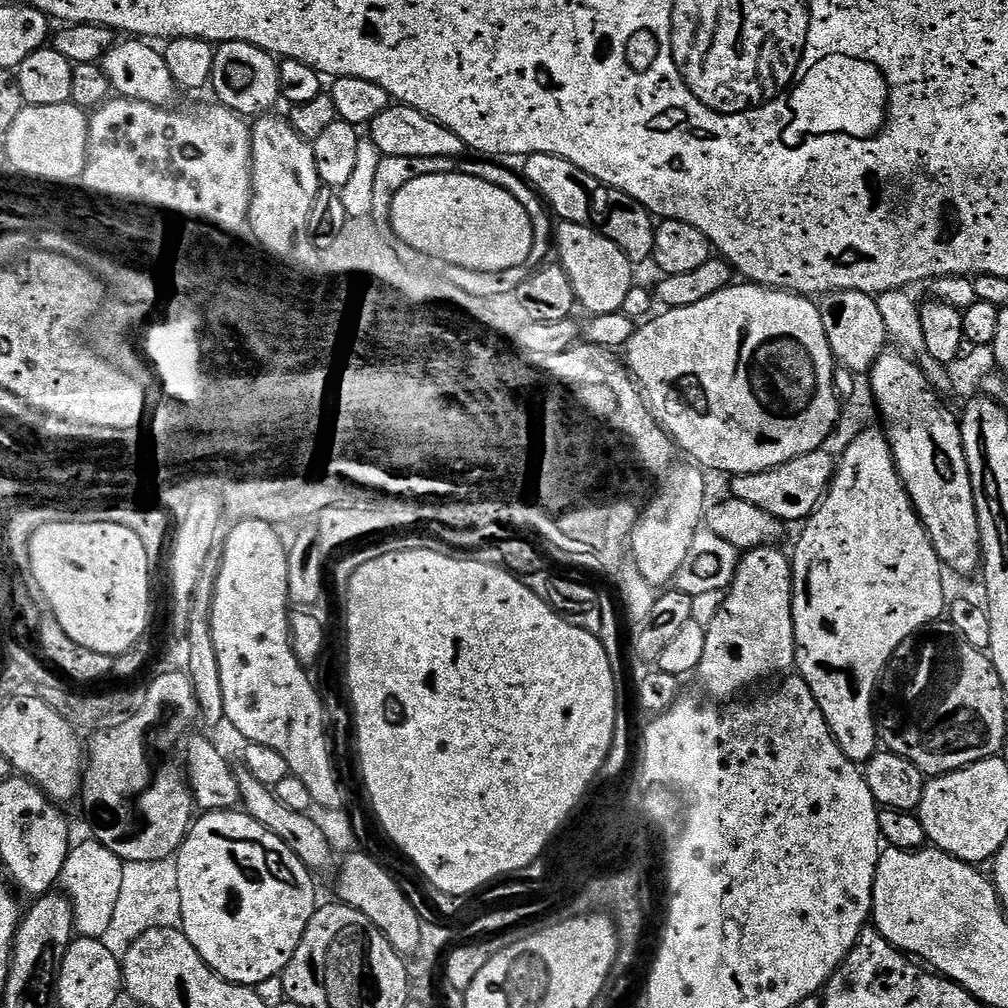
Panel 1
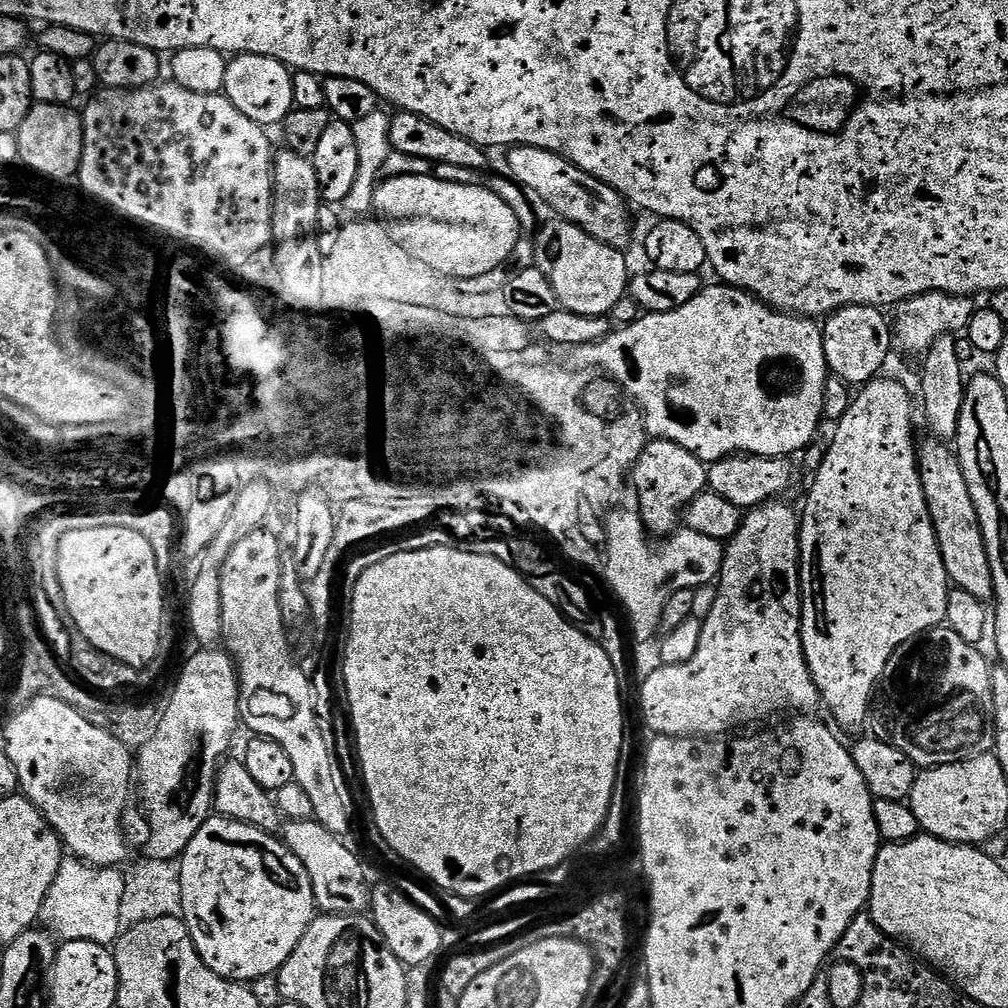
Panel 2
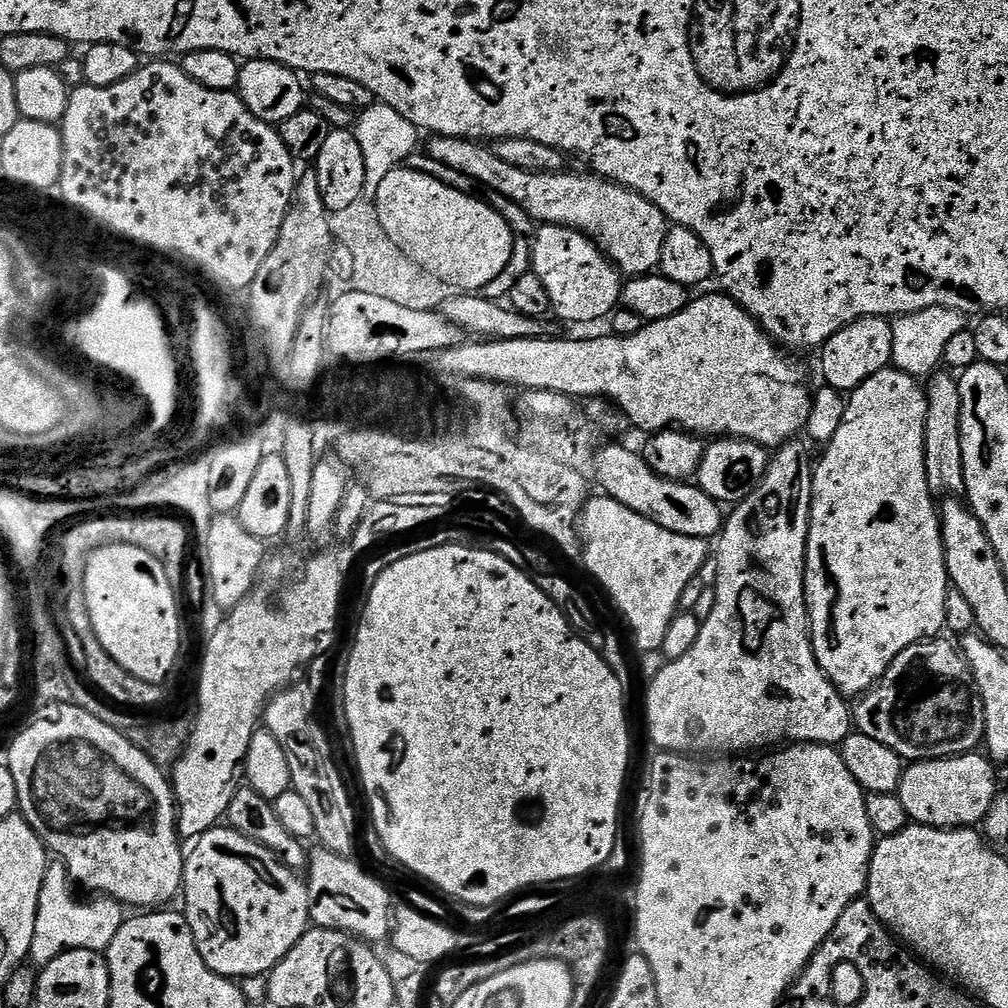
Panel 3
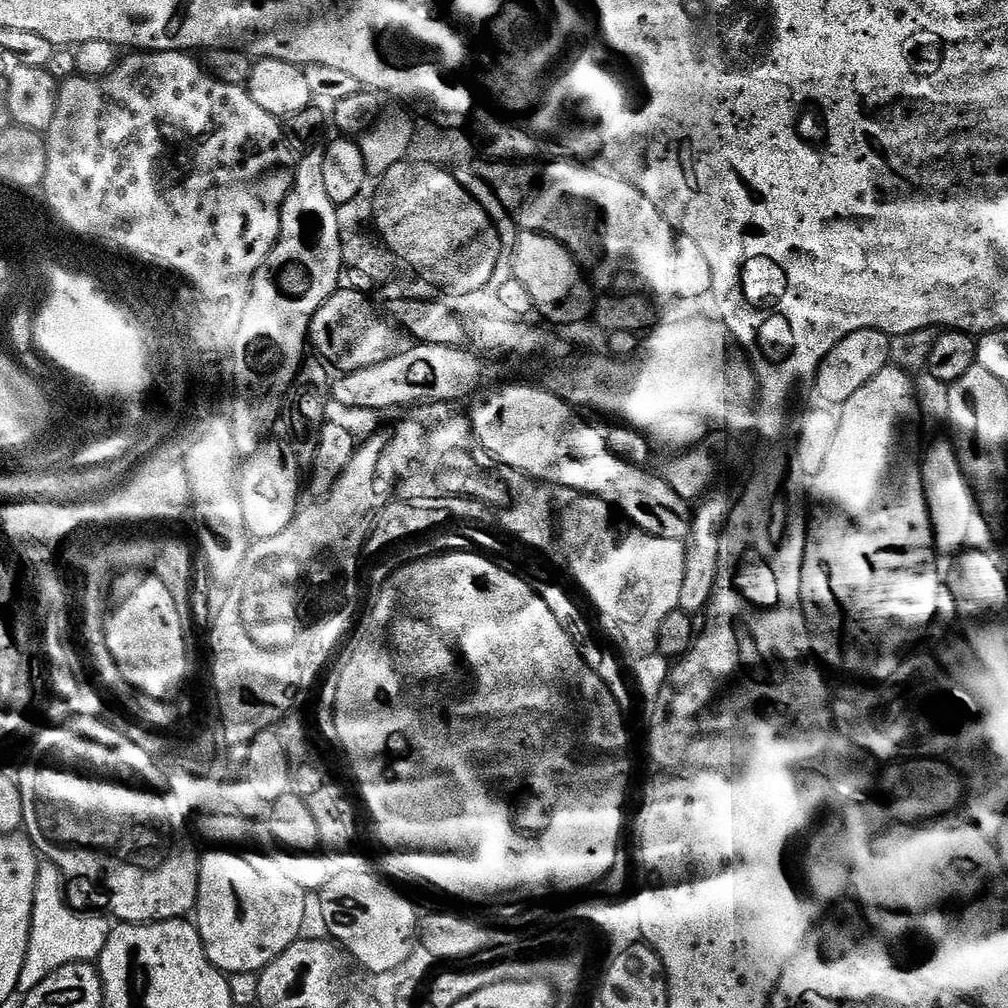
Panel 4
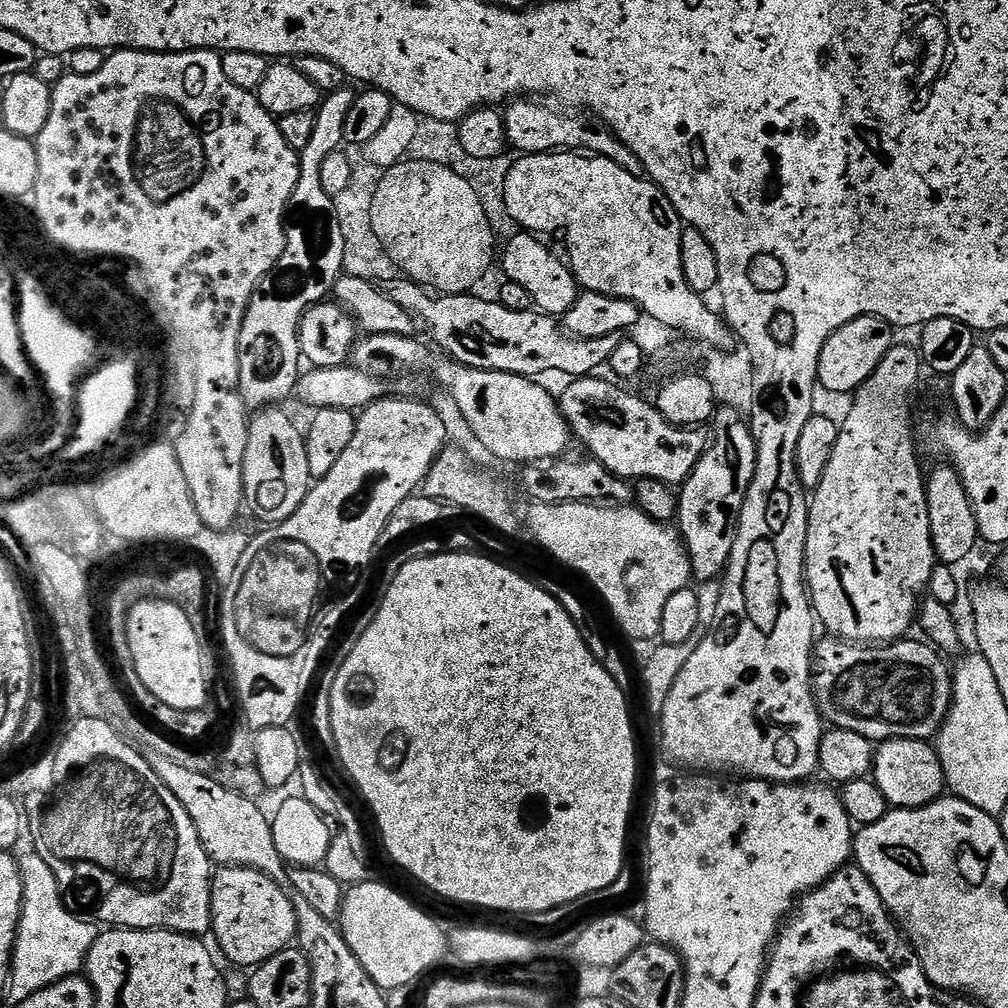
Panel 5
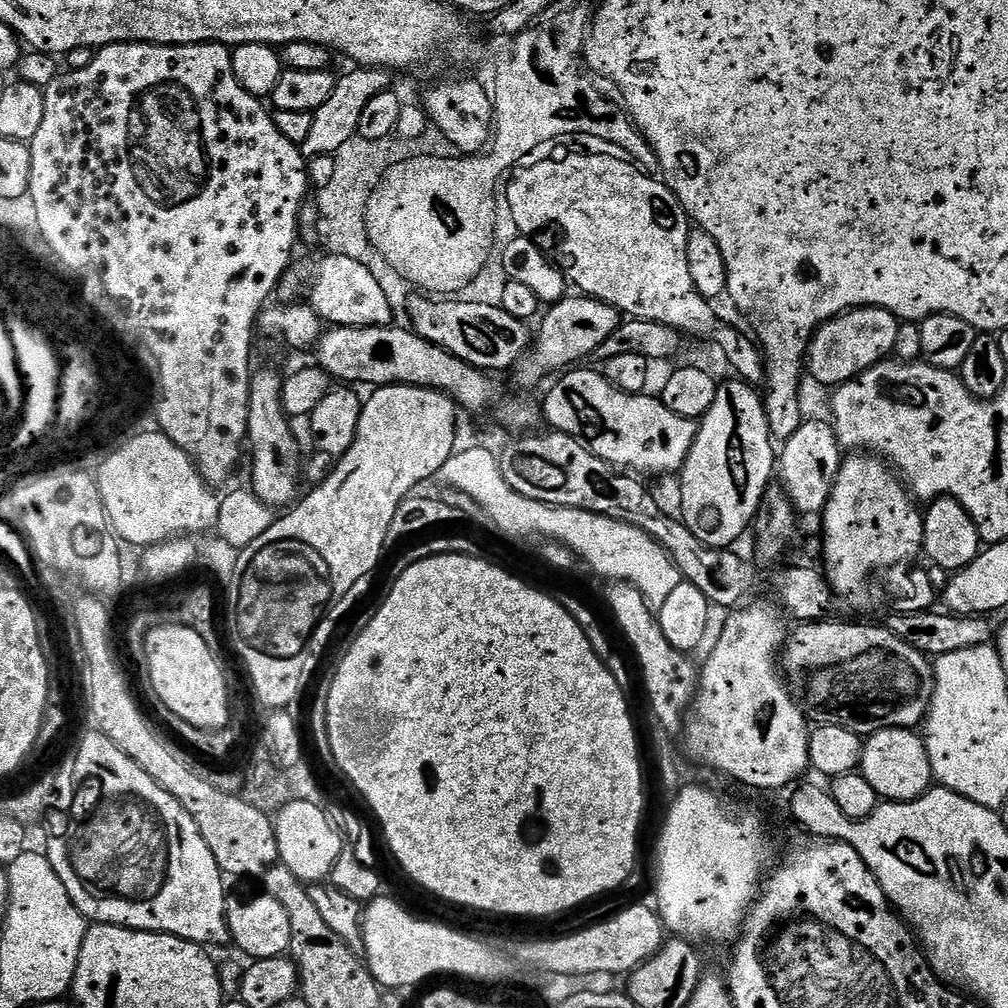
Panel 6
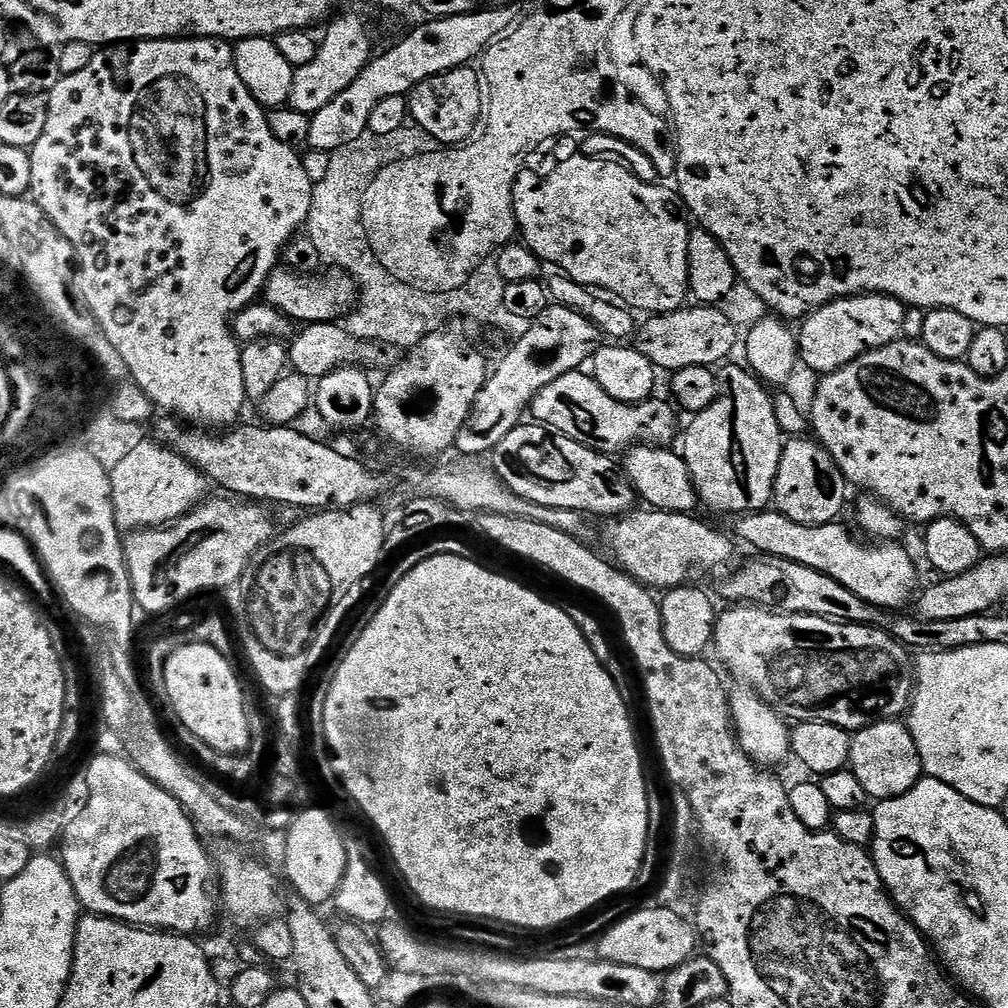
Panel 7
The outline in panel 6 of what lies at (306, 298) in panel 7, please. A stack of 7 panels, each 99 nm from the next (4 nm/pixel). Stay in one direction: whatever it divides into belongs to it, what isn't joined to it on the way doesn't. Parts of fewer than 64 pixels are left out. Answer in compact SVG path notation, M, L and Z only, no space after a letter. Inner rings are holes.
M324 254L316 273L312 276L312 308L320 315L325 325L337 328L386 328L393 323L394 308L388 303L388 293L378 282L378 278L366 265L354 258Z

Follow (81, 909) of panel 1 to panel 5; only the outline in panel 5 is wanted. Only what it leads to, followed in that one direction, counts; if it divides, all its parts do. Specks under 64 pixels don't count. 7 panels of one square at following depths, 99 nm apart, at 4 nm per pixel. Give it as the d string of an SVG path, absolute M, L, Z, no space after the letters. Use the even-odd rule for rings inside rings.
M28 850L24 857L19 857L18 863L24 887L24 905L20 911L20 925L16 928L16 946L12 949L12 974L6 997L7 1003L12 1003L12 1006L19 1006L26 1002L26 998L30 998L30 994L38 994L38 990L54 982L83 973L88 963L88 952L98 935L97 925L91 919L77 914L66 903L54 870L46 866L46 862L36 851Z

